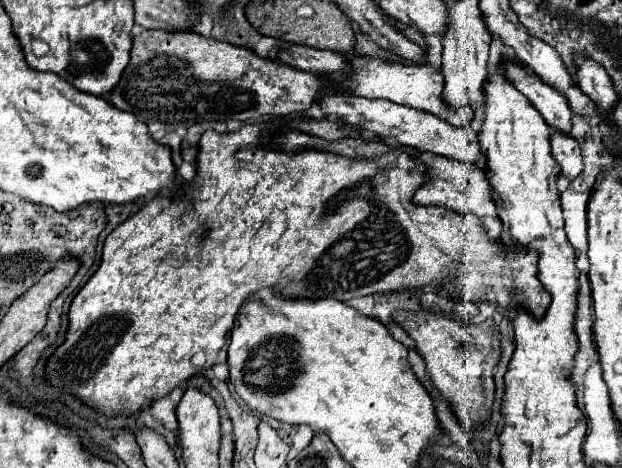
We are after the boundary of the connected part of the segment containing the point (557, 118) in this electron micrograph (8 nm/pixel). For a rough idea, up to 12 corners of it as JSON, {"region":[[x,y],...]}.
{"region":[[511,63],[509,81],[547,125],[571,133],[573,111],[561,93],[527,67]]}

